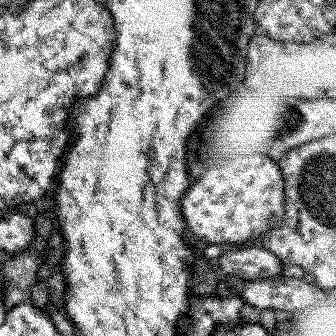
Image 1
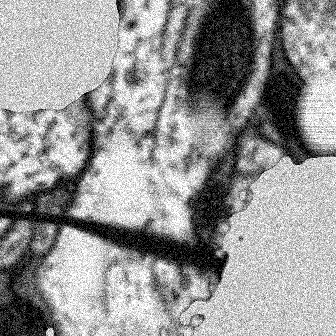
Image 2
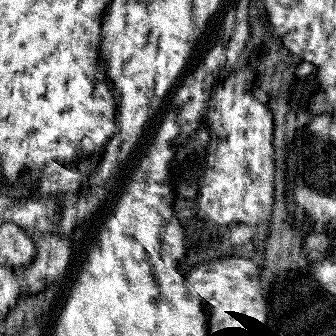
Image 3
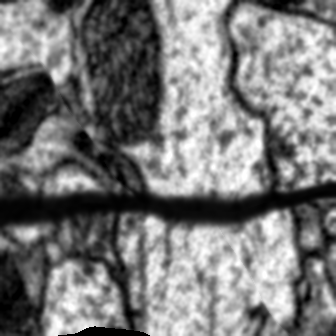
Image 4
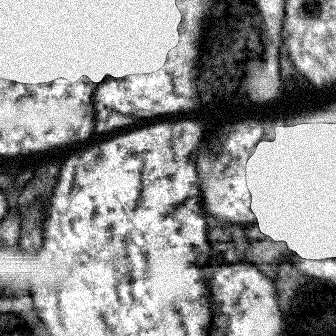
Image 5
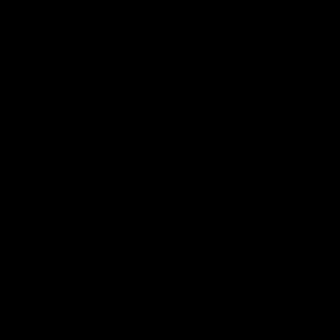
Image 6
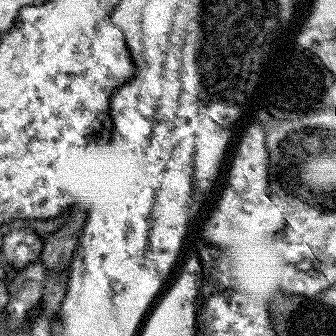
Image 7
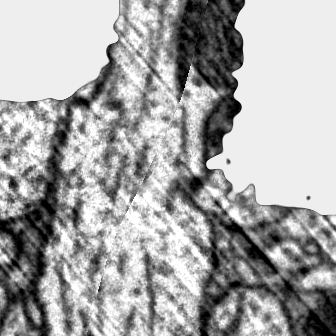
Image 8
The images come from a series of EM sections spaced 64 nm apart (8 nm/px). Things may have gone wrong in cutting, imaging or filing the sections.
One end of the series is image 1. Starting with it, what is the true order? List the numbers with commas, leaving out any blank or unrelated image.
1, 8, 4, 7, 5, 2, 3

